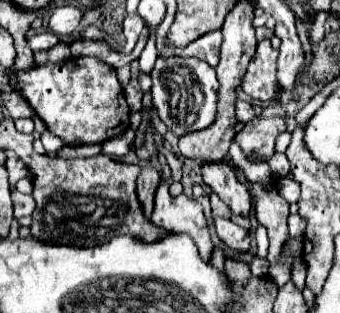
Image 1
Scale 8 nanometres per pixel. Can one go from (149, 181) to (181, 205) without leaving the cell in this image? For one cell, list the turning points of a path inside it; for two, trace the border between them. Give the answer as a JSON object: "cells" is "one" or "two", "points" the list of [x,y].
{"cells":"two","points":[[151,219],[155,206],[155,193],[162,181]]}

